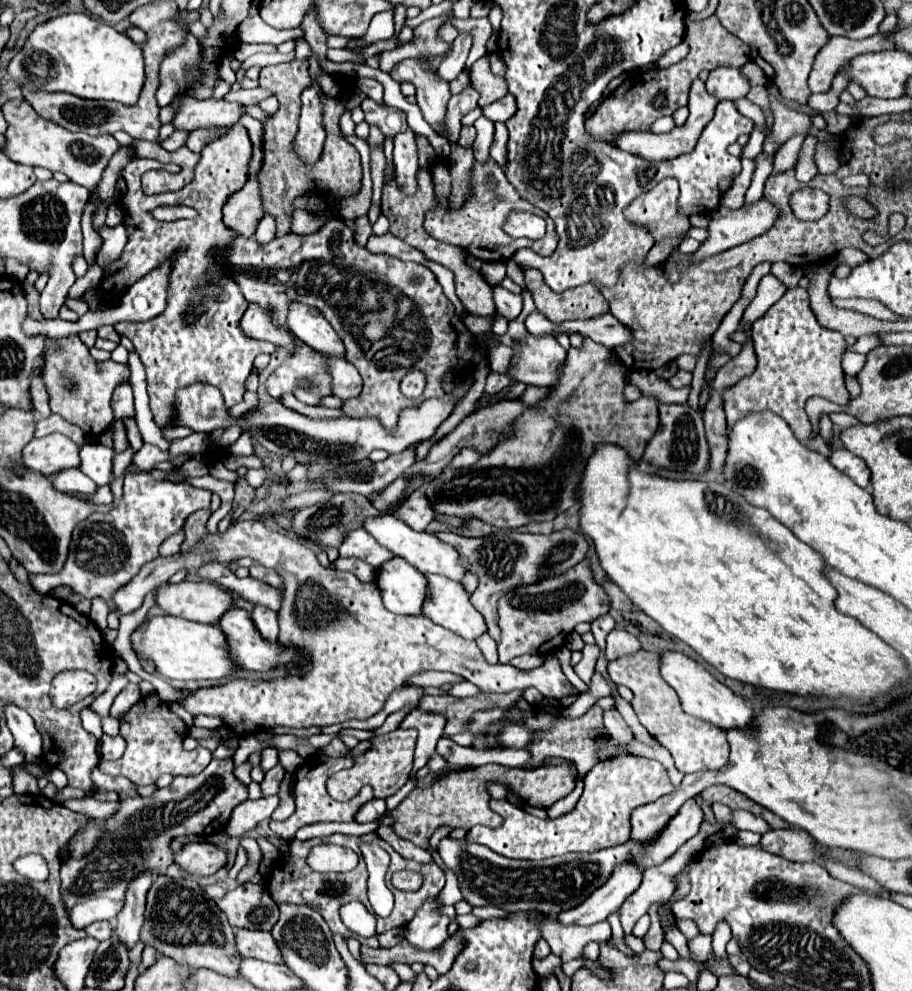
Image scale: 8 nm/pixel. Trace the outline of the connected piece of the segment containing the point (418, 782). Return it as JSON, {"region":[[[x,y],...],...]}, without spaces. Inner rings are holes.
{"region":[[[413,710],[401,724],[403,728],[415,728],[419,732],[419,740],[417,740],[417,750],[415,750],[415,762],[413,762],[413,770],[411,770],[411,780],[415,782],[415,788],[427,788],[431,786],[435,780],[423,780],[417,776],[417,772],[427,764],[429,754],[435,752],[435,744],[443,734],[445,728],[445,720],[441,714],[425,714],[423,710]]]}

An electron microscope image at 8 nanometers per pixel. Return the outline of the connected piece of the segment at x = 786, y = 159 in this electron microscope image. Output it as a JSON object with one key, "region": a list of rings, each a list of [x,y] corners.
{"region":[[[797,134],[795,138],[787,140],[787,144],[775,154],[775,170],[773,172],[783,172],[797,162],[797,156],[799,156],[799,150],[801,150],[801,144],[803,144],[805,136],[807,134],[801,134],[801,136]]]}

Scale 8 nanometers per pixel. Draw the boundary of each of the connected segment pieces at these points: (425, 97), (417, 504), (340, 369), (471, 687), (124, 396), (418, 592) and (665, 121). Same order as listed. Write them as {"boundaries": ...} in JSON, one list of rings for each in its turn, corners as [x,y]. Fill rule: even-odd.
{"boundaries":[[[[403,60],[391,72],[397,82],[411,82],[417,88],[417,104],[433,130],[443,130],[447,102],[451,98],[449,82],[437,76],[427,60]]],[[[415,490],[407,498],[407,502],[395,512],[395,518],[399,518],[401,522],[405,522],[407,526],[411,526],[417,532],[423,532],[429,526],[429,522],[433,520],[433,516],[435,516],[435,512],[421,490]]],[[[327,358],[327,362],[329,362],[329,372],[333,376],[333,396],[341,400],[355,398],[363,388],[361,374],[355,370],[355,366],[339,358]]],[[[457,682],[449,688],[449,695],[459,696],[459,698],[467,698],[467,696],[477,696],[479,694],[479,688],[471,682]]],[[[123,384],[123,386],[115,388],[111,406],[113,406],[115,420],[125,420],[125,418],[133,418],[133,416],[135,416],[135,408],[133,408],[133,390],[131,390],[129,384]]],[[[393,558],[379,568],[377,586],[387,610],[401,616],[421,616],[427,598],[427,578],[403,558]]],[[[664,116],[657,119],[651,126],[650,130],[653,133],[659,134],[659,133],[667,133],[671,131],[673,128],[675,128],[675,122],[672,116]]]]}

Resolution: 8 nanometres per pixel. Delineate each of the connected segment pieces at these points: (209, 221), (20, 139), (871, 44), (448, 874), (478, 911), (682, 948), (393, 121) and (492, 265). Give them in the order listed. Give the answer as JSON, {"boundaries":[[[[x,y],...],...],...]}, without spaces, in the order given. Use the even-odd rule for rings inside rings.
{"boundaries":[[[[233,124],[221,138],[209,142],[201,150],[201,158],[195,166],[195,180],[187,184],[185,190],[159,196],[145,196],[141,190],[143,172],[153,168],[179,172],[177,164],[155,164],[155,160],[135,158],[123,168],[127,192],[119,206],[125,214],[123,226],[127,228],[129,240],[121,256],[105,268],[99,296],[103,300],[121,300],[137,280],[159,268],[167,258],[175,258],[167,288],[167,308],[159,316],[145,322],[115,324],[115,330],[135,344],[137,354],[147,370],[147,394],[151,400],[153,416],[167,412],[175,400],[175,392],[195,382],[217,386],[223,392],[227,406],[241,402],[245,394],[245,380],[253,370],[255,356],[263,352],[275,352],[275,344],[249,342],[243,336],[239,320],[249,302],[243,298],[229,272],[223,270],[223,252],[237,236],[223,224],[221,208],[225,200],[235,190],[241,190],[243,182],[247,182],[251,156],[253,144],[249,140],[247,128],[243,124]],[[161,204],[185,204],[195,208],[197,216],[193,220],[159,222],[151,216],[151,210]]],[[[23,98],[5,102],[1,110],[7,120],[7,132],[5,132],[7,142],[1,148],[1,152],[7,154],[7,158],[11,158],[17,164],[41,166],[51,172],[63,172],[65,176],[69,176],[69,180],[89,190],[97,186],[107,162],[119,148],[113,136],[89,136],[85,132],[71,132],[51,120],[41,118]]],[[[873,34],[871,38],[865,38],[865,40],[829,36],[827,44],[817,54],[811,76],[809,76],[811,92],[823,94],[823,92],[831,90],[833,76],[837,74],[839,66],[843,66],[843,62],[847,62],[859,54],[881,52],[881,50],[895,50],[895,46],[891,46],[891,42],[887,42],[887,34]]],[[[427,844],[427,850],[431,852],[431,856],[435,858],[437,866],[443,870],[446,878],[443,890],[441,890],[441,892],[437,895],[439,902],[441,902],[443,905],[454,905],[457,902],[462,901],[463,895],[461,893],[456,874],[452,873],[453,871],[443,864],[443,860],[439,858],[439,854],[437,854],[437,852],[435,852],[435,850],[433,850],[429,844]]],[[[481,906],[481,908],[475,908],[473,914],[483,918],[483,920],[489,920],[489,918],[509,918],[509,912],[497,908],[497,906]]],[[[676,921],[673,922],[673,926],[669,928],[669,930],[664,933],[665,939],[669,940],[675,948],[677,948],[677,952],[687,960],[689,958],[689,952],[687,952],[687,939],[680,932],[679,928],[677,928]]],[[[365,98],[361,104],[361,110],[365,112],[365,122],[375,124],[383,130],[385,136],[395,136],[399,132],[405,132],[409,126],[405,122],[405,112],[391,108],[391,106],[379,106],[375,100]]],[[[483,262],[481,272],[487,278],[487,282],[497,286],[503,280],[503,276],[505,276],[505,264],[503,262]]]]}

